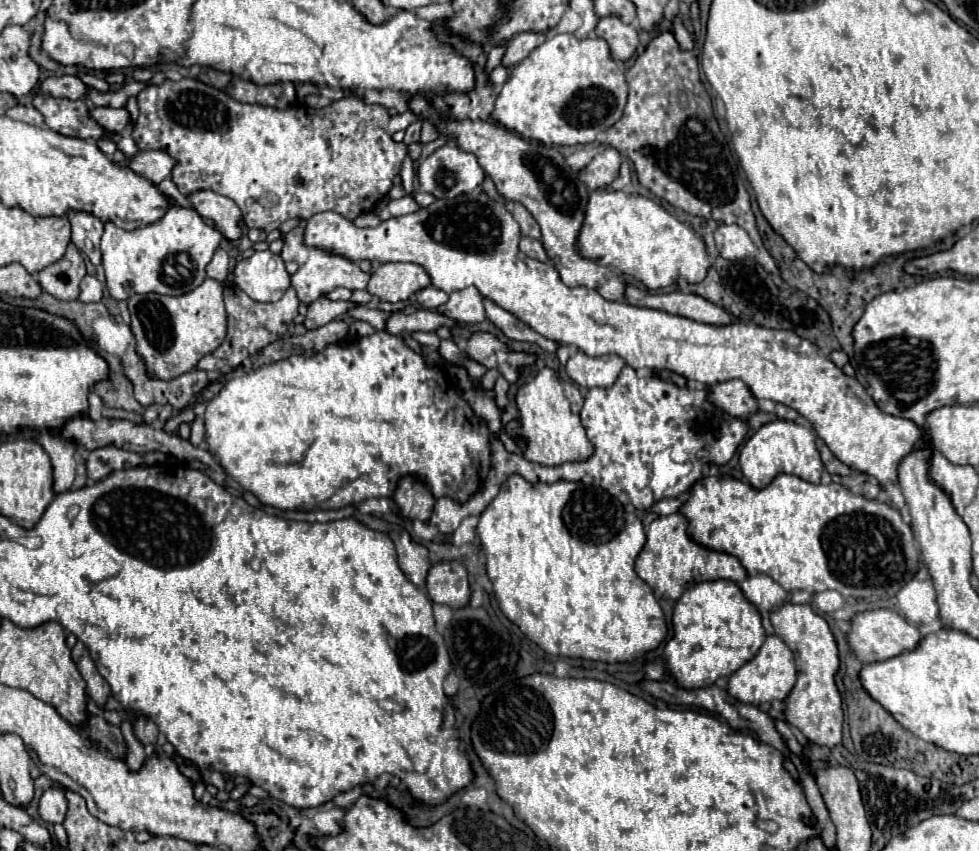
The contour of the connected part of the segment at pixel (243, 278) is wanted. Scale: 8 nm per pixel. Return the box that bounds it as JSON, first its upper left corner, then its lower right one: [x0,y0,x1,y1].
[223,251,289,301]

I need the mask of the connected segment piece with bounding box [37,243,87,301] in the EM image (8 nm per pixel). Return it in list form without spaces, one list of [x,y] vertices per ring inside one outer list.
[[[71,243],[67,247],[67,253],[57,263],[45,267],[37,275],[37,281],[43,287],[43,291],[51,293],[53,297],[61,301],[75,301],[79,297],[79,281],[85,275],[85,261],[77,247]]]

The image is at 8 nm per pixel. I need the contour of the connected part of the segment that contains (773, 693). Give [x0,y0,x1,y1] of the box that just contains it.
[727,635,797,705]

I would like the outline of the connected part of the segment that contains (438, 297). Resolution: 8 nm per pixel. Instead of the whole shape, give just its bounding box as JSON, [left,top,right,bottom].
[415,287,447,309]

